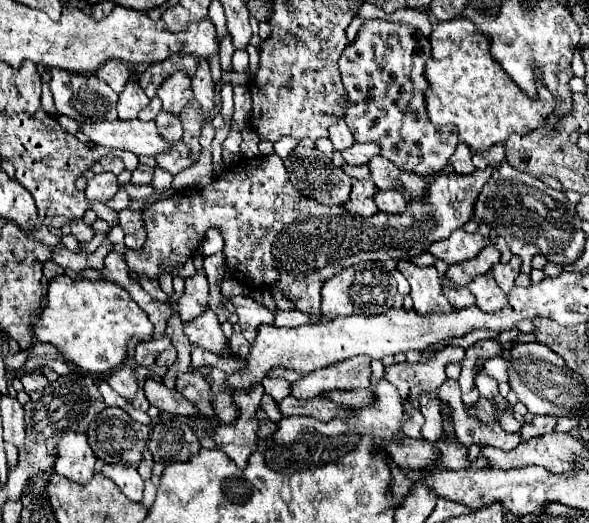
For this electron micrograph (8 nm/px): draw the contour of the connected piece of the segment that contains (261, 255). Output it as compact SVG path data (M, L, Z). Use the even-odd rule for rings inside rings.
M256 155L252 159L240 159L238 163L224 169L216 179L194 191L174 193L170 199L162 199L142 211L147 228L146 247L138 251L126 251L124 259L140 277L160 277L164 271L172 273L178 265L184 265L188 257L200 253L200 247L208 229L220 229L224 237L224 263L228 273L242 285L268 285L278 289L286 299L294 303L294 309L310 315L314 321L322 317L320 311L320 289L326 279L340 273L358 261L388 261L388 259L410 259L422 255L424 249L440 239L450 237L454 229L460 229L474 217L474 203L480 189L490 179L492 169L474 171L470 175L442 173L430 181L430 191L424 201L408 201L408 213L388 215L376 213L374 217L350 215L344 207L326 207L304 195L294 193L294 185L288 179L282 159L274 155Z

